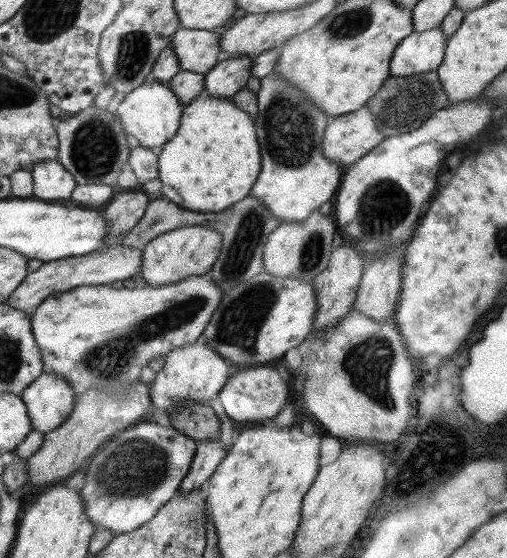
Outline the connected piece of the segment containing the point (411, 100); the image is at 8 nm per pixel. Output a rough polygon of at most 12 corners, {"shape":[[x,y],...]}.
{"shape":[[436,71],[390,76],[366,103],[384,138],[449,105]]}

